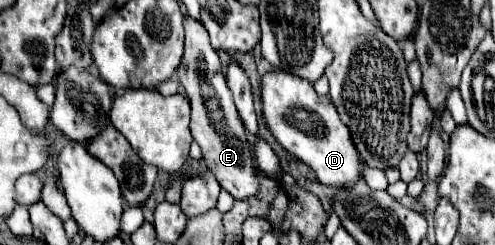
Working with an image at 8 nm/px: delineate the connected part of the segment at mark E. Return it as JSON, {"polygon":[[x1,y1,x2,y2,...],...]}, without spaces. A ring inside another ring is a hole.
{"polygon":[[185,17,185,55,177,69,177,77,191,101,191,135,203,151,207,169,235,199,257,197,261,183,253,163,251,143,247,141,247,133,227,87,221,59,211,47,205,27,191,17]]}

